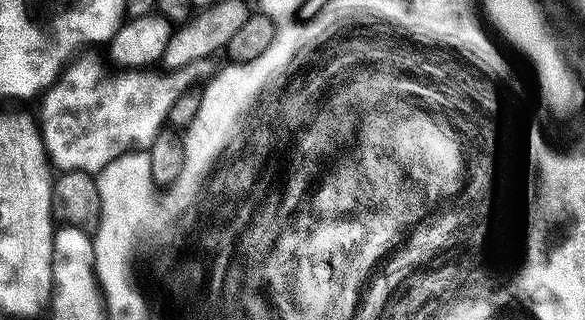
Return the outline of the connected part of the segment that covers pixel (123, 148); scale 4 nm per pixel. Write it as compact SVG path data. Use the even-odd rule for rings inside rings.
M79 56L63 69L57 81L41 94L42 125L40 124L40 132L42 143L46 146L47 158L59 170L91 175L98 175L109 170L110 164L114 165L124 154L133 149L145 150L154 138L159 136L161 129L158 128L167 124L169 111L176 100L187 92L185 89L201 75L203 68L201 64L197 64L177 69L172 75L174 81L165 81L164 78L157 77L154 73L146 73L147 71L134 71L129 75L122 75L126 77L112 80L102 79L98 65L92 58L81 57Z

